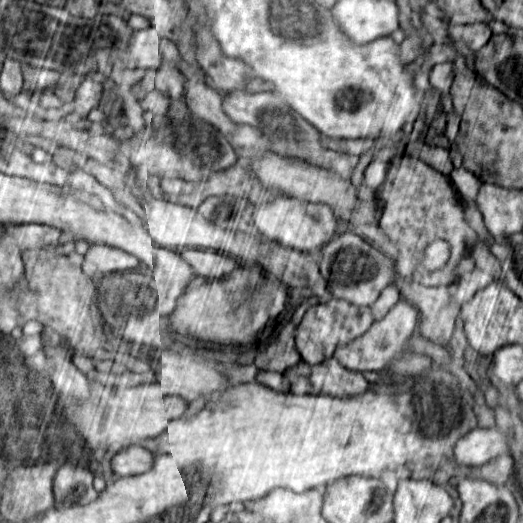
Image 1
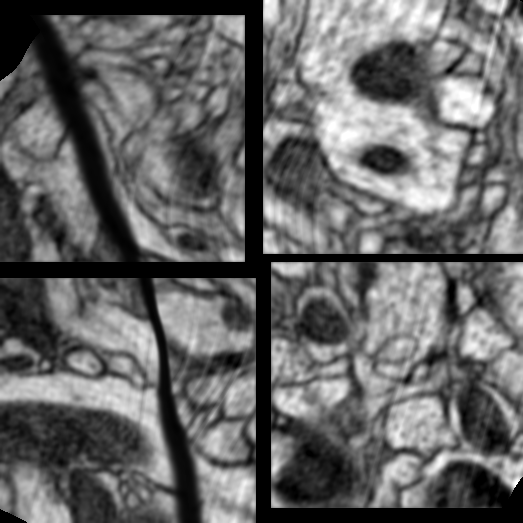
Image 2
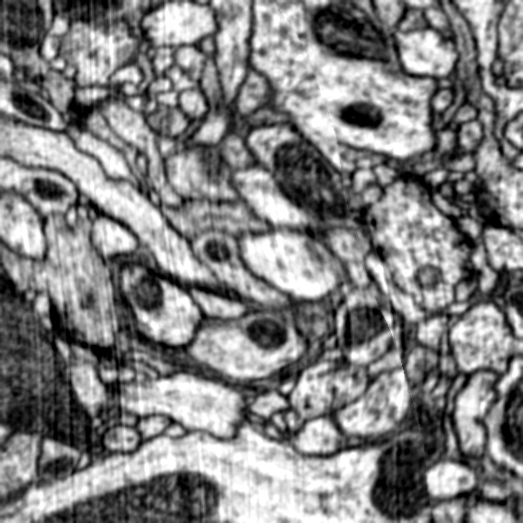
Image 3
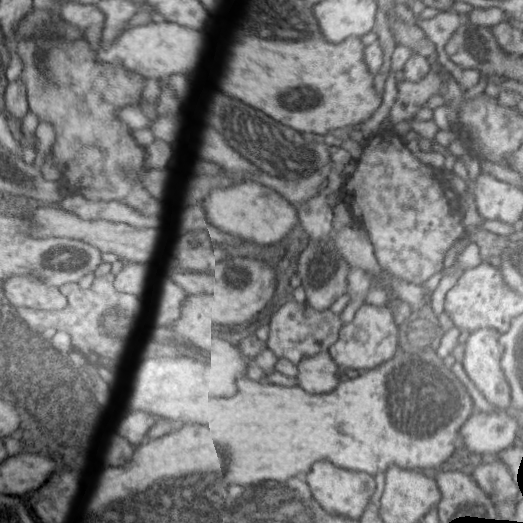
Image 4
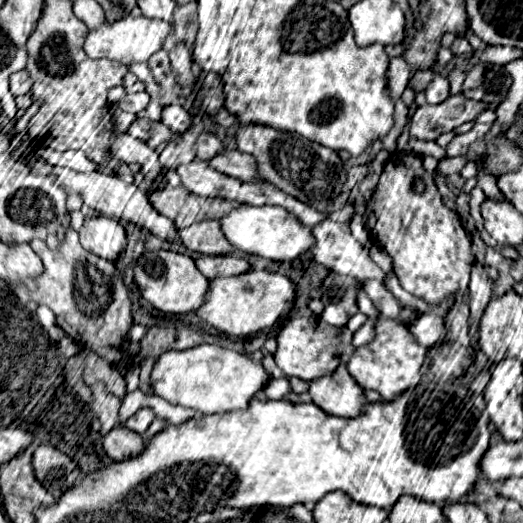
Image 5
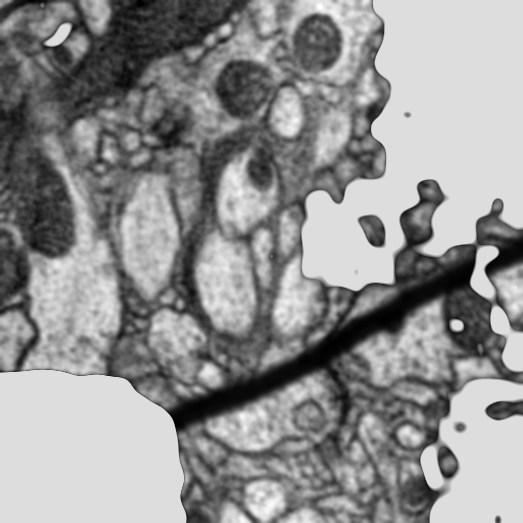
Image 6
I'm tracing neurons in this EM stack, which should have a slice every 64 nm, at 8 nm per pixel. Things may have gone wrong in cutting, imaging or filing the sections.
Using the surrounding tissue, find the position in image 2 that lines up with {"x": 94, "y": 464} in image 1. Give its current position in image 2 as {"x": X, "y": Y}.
{"x": 48, "y": 347}

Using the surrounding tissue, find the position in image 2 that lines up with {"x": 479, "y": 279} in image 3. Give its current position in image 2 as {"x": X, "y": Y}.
{"x": 441, "y": 364}

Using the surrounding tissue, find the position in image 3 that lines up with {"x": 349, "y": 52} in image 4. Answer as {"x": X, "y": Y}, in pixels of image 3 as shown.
{"x": 419, "y": 86}

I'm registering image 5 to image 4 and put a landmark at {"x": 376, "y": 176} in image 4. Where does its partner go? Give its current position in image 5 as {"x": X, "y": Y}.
{"x": 392, "y": 202}

